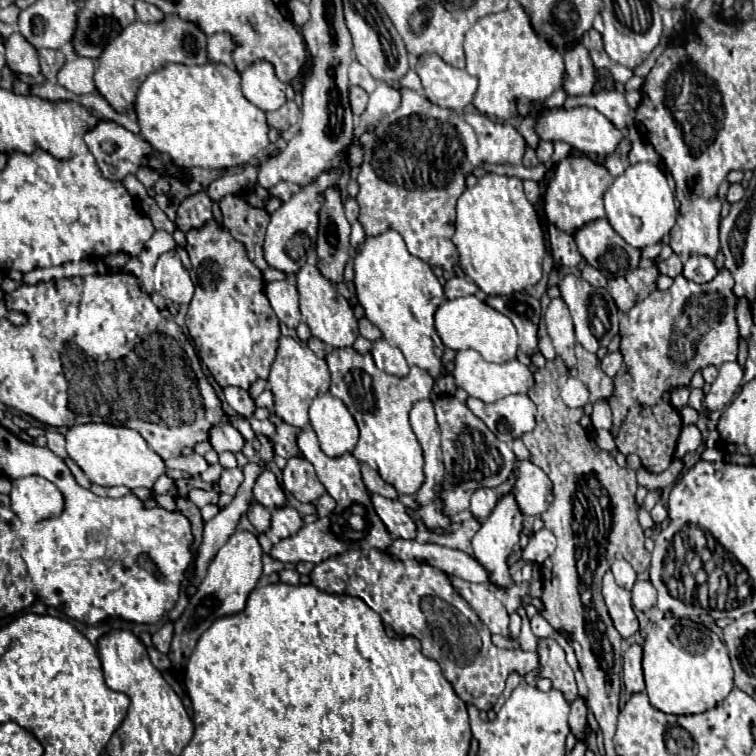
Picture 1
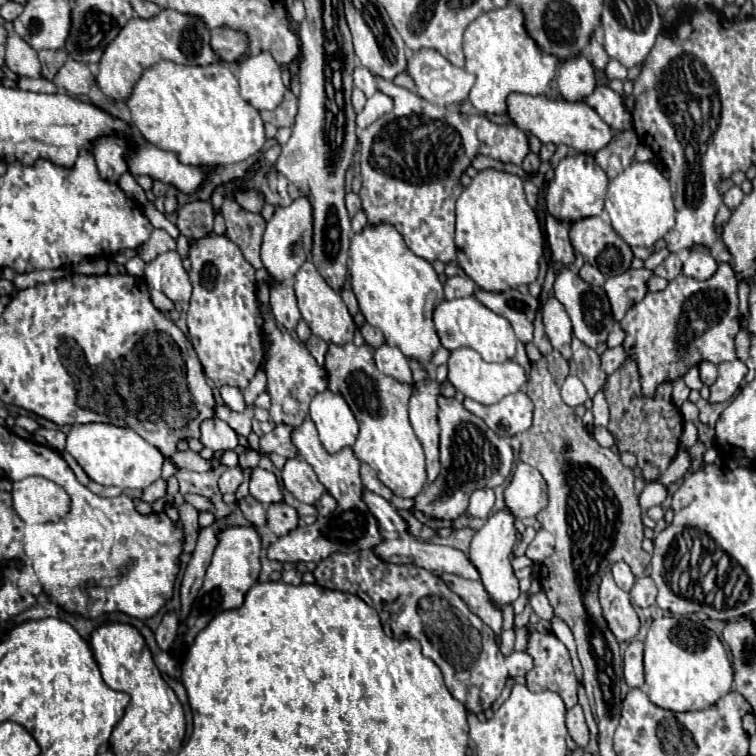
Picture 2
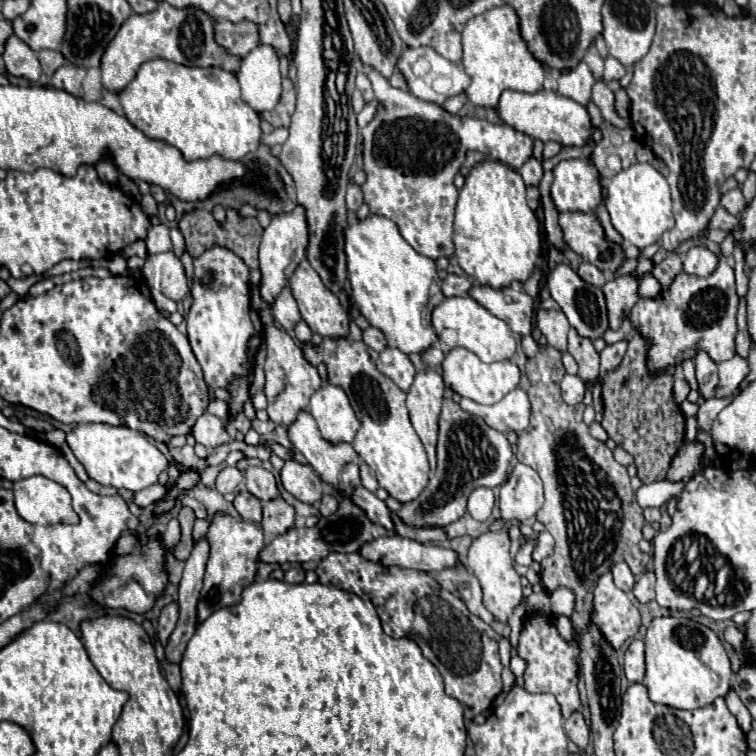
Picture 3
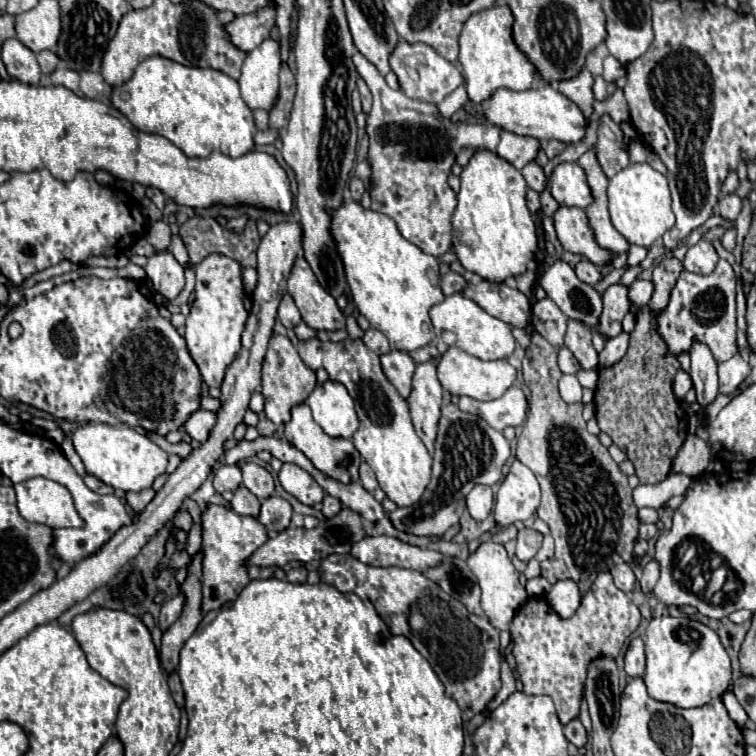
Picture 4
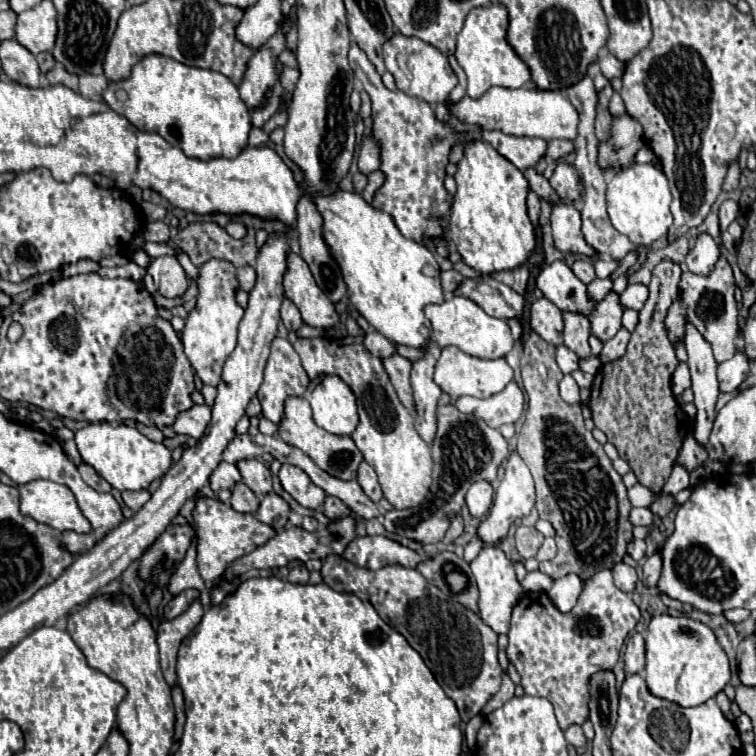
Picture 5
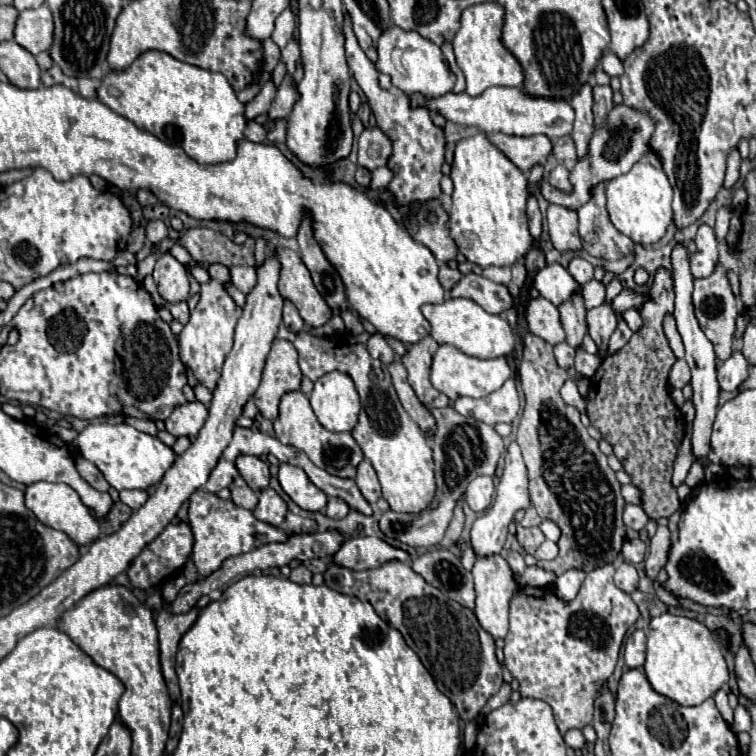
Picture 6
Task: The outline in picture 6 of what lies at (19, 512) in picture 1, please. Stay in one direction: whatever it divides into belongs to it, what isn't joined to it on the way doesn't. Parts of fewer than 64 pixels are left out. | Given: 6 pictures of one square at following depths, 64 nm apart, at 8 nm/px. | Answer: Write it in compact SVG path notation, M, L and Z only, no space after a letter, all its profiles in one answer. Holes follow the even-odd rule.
M34 482L34 484L26 486L26 490L24 490L24 502L26 502L26 508L32 510L34 516L36 516L42 524L46 524L46 526L50 526L50 528L54 528L54 530L66 532L66 534L68 534L76 544L80 544L80 546L90 544L92 540L96 540L100 532L106 532L106 534L108 534L108 532L118 530L120 518L122 518L122 522L126 522L126 520L130 518L130 514L132 514L132 510L130 510L126 504L116 502L116 504L112 506L112 512L108 514L108 518L106 518L104 522L98 522L98 520L90 514L90 510L80 502L78 494L76 494L68 484L52 484L52 482Z

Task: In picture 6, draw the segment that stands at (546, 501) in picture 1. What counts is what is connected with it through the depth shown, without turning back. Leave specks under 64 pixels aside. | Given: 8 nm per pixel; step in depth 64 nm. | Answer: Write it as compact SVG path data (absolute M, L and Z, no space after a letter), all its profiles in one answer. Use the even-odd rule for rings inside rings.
M512 442L506 450L506 464L504 464L504 474L496 486L496 500L494 504L474 522L472 526L472 548L478 556L488 556L488 554L498 554L506 542L508 536L508 524L514 520L514 514L518 510L526 510L530 506L530 490L528 490L528 470L522 460L520 448L516 442Z

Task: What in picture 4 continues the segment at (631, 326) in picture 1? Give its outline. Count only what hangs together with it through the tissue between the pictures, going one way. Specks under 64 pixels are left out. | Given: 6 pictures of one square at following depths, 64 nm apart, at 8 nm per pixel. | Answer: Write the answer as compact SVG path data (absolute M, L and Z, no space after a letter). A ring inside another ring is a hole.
M720 260L716 270L708 276L682 272L676 280L668 306L654 314L656 332L666 342L668 352L678 356L690 352L694 342L702 342L710 348L716 362L730 360L736 348L736 276L726 260Z

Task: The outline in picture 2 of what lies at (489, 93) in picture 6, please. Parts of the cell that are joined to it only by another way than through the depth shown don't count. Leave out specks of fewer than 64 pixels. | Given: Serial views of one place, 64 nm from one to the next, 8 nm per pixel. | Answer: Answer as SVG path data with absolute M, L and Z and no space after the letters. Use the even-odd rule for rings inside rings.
M512 94L508 96L508 116L514 120L514 124L540 138L540 142L548 144L566 144L570 148L576 148L578 152L596 154L598 150L606 148L614 132L612 128L598 116L594 108L590 108L584 102L568 102L568 100L550 100L548 96L524 96L524 94Z

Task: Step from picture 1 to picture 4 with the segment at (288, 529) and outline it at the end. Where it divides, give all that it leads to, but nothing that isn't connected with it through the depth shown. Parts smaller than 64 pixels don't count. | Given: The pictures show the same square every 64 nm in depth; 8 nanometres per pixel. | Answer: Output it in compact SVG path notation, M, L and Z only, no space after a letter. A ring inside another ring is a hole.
M270 496L262 502L262 510L258 516L258 522L266 526L268 532L282 532L290 526L292 518L292 506L280 498L280 496Z

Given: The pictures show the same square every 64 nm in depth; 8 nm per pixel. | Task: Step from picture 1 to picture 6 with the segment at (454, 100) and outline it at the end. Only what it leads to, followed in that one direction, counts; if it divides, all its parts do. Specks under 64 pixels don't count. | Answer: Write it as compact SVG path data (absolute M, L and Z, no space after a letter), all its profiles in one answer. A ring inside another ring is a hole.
M388 28L384 36L378 40L378 62L376 68L392 78L392 84L400 88L404 94L422 94L426 98L440 98L448 92L452 92L456 76L452 74L440 46L432 44L430 40L424 40L418 32L404 32L402 28ZM394 50L406 50L402 52L402 58L394 56Z

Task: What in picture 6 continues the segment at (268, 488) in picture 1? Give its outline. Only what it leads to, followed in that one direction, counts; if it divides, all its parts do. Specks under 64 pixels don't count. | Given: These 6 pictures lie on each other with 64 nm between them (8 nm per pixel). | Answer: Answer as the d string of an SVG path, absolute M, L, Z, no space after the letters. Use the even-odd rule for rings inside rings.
M238 456L236 458L236 468L238 468L240 476L246 480L246 484L254 492L260 492L260 490L270 486L268 464L262 458L256 458L256 456Z

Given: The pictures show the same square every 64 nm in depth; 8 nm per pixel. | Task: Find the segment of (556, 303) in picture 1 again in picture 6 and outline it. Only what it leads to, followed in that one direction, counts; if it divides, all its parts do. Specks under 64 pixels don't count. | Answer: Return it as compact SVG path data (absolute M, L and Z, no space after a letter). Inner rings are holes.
M546 298L530 300L526 320L528 320L530 332L540 336L542 340L546 340L550 344L564 342L564 330L562 330L562 324L560 324L560 312L550 300L546 300Z

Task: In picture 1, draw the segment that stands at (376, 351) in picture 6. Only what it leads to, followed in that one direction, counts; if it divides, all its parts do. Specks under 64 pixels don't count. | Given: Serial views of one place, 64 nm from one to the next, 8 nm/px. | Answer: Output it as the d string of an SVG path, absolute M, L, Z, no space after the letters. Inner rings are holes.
M360 318L360 320L358 320L358 332L360 332L360 336L362 336L362 338L366 338L366 340L370 340L370 342L374 342L374 340L380 340L380 338L382 338L380 330L378 330L372 322L368 322L366 318Z

